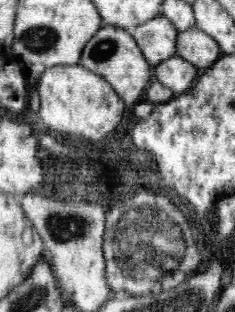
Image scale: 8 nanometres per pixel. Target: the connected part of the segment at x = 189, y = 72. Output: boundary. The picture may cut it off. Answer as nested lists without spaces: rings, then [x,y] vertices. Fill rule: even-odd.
[[[176,55],[151,68],[153,79],[160,81],[167,89],[172,89],[175,94],[189,91],[199,71],[197,67]]]

